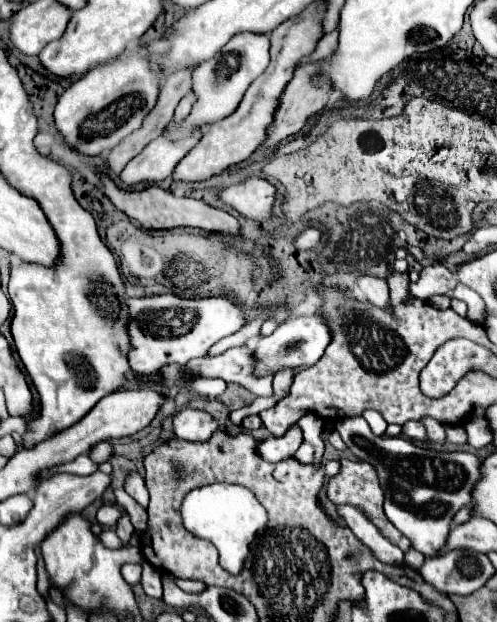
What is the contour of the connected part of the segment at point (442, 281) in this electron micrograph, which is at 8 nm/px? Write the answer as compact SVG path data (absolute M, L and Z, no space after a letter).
M429 264L423 266L419 272L419 280L409 284L409 296L419 298L419 300L429 300L435 294L451 294L455 288L457 278L451 274L451 270L443 264Z

